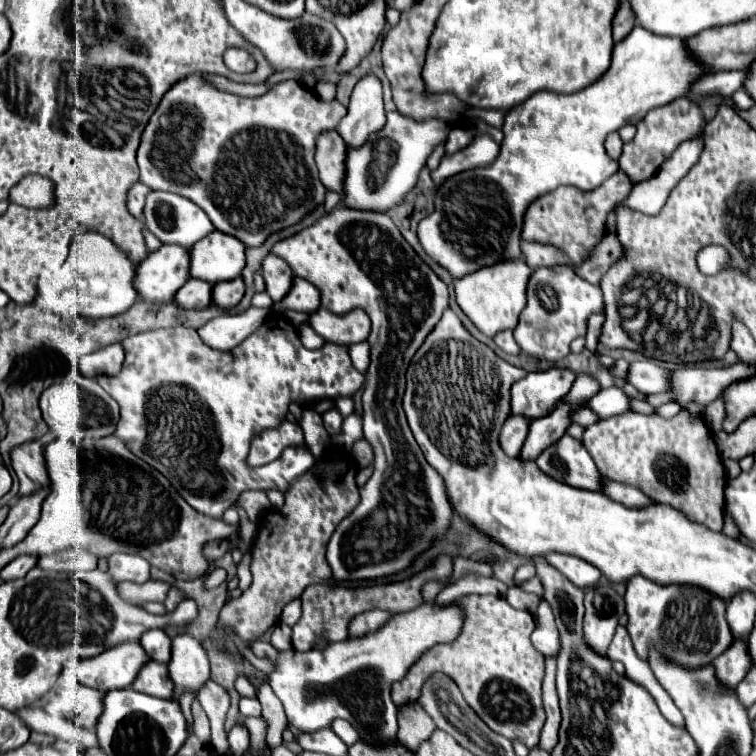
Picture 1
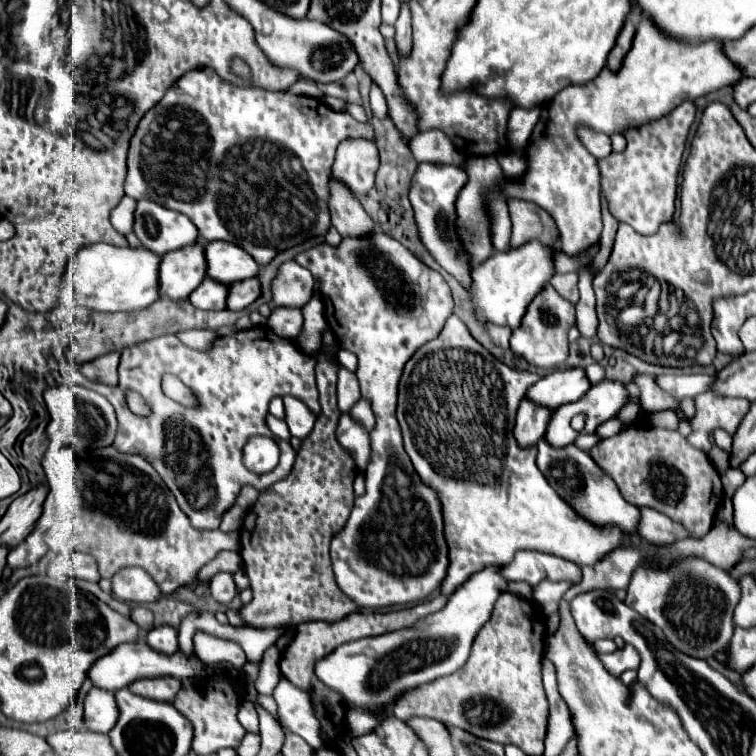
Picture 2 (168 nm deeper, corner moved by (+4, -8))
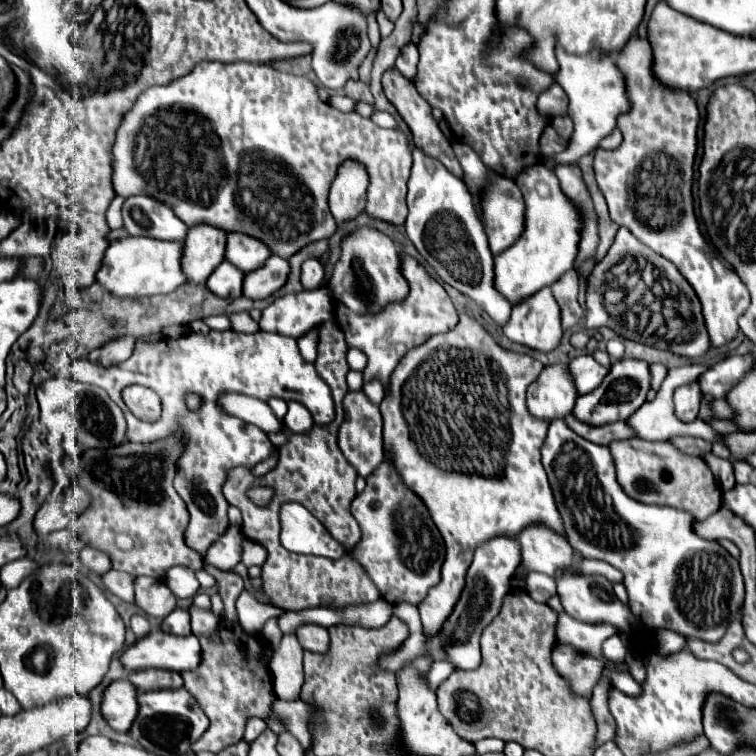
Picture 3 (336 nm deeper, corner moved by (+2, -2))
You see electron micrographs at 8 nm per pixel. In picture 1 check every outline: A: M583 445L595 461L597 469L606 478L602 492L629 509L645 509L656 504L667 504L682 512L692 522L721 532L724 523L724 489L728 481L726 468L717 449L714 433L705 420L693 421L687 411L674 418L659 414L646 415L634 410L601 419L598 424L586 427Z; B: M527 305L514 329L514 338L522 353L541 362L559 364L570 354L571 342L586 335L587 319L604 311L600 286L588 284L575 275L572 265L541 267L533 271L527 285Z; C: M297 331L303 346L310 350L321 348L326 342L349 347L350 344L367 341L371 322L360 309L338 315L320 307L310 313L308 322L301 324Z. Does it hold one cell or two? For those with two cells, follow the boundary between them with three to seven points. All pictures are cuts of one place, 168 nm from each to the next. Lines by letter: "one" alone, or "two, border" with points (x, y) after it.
A: two, border (606, 479), (638, 487), (653, 503)
B: one
C: two, border (307, 322), (316, 332), (325, 342)

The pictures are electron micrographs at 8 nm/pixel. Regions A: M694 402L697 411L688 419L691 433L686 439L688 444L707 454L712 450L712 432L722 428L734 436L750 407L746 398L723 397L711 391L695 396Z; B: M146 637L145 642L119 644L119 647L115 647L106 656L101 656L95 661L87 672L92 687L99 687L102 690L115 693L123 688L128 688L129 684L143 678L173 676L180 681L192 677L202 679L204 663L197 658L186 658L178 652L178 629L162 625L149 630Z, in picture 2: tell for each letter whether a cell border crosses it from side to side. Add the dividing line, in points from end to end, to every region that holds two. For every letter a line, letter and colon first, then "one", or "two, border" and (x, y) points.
A: one
B: two, border (145, 642), (165, 655), (177, 651)

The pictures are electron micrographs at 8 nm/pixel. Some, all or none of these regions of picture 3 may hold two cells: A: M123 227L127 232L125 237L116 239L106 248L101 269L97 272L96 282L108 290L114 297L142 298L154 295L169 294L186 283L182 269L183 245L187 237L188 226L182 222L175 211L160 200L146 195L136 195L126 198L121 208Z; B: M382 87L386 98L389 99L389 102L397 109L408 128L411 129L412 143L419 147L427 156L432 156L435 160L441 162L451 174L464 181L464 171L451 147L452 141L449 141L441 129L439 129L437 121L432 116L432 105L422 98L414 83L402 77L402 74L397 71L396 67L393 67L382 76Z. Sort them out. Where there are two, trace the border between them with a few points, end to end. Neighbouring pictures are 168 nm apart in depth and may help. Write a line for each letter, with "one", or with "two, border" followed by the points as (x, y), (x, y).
A: two, border (127, 234), (145, 235), (162, 240), (183, 242)
B: one

